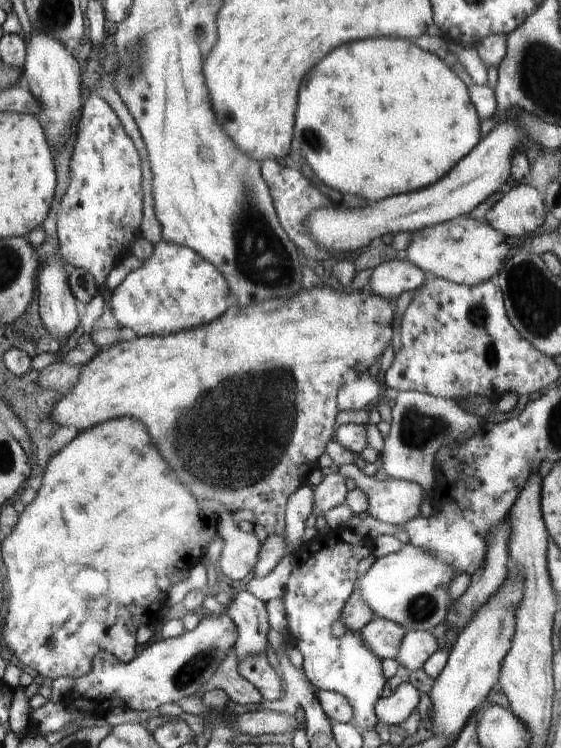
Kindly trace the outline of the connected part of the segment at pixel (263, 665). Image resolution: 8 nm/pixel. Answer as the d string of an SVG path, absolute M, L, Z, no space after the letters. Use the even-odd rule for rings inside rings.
M266 654L248 656L238 663L238 672L258 688L264 701L277 701L282 696L282 680L268 662Z

